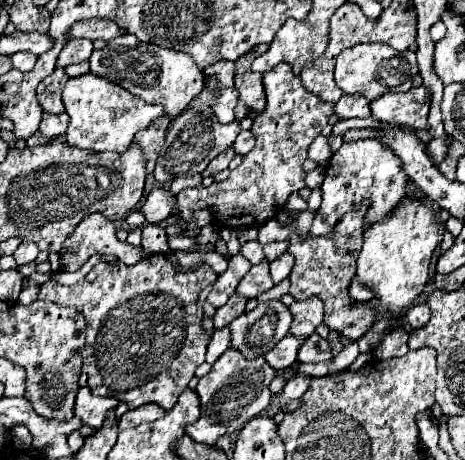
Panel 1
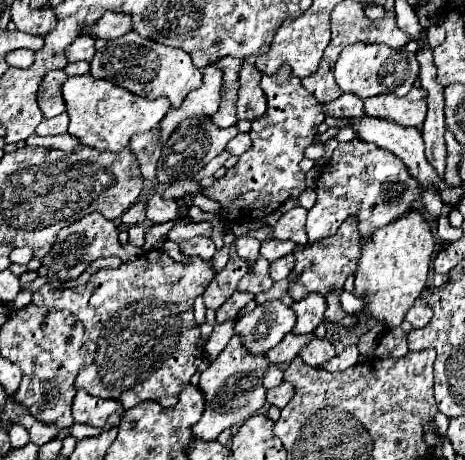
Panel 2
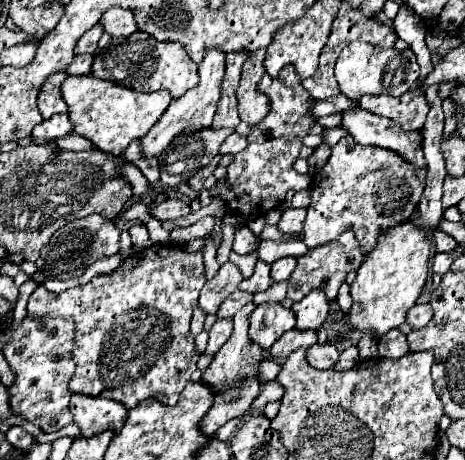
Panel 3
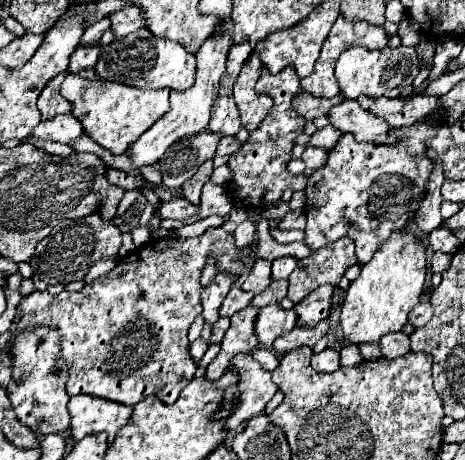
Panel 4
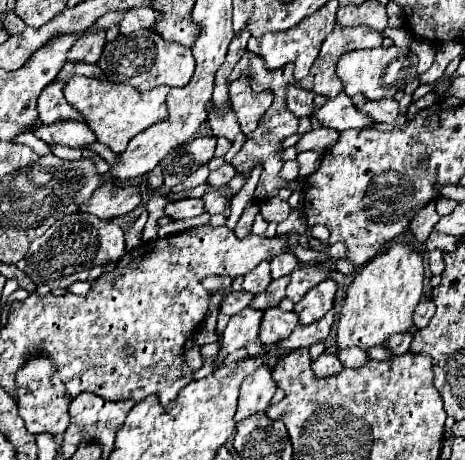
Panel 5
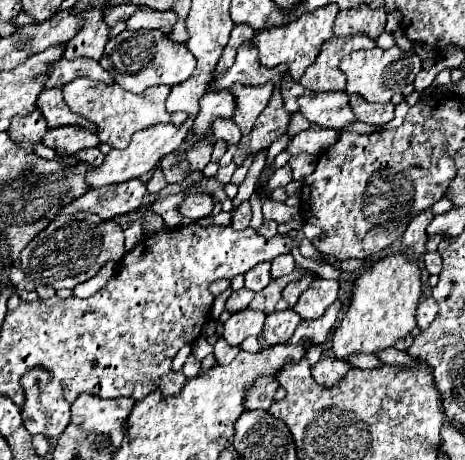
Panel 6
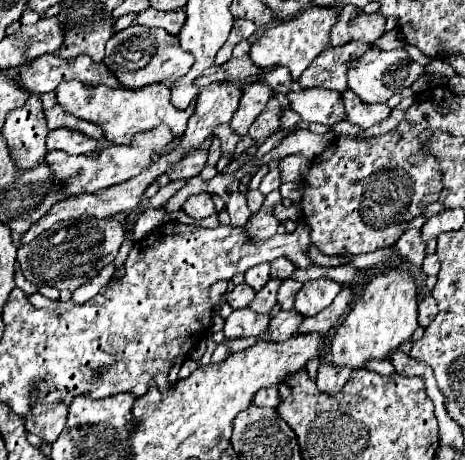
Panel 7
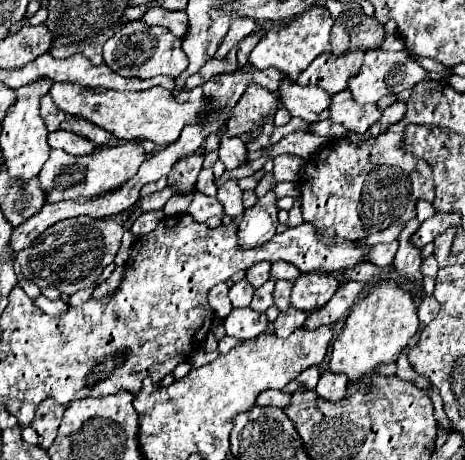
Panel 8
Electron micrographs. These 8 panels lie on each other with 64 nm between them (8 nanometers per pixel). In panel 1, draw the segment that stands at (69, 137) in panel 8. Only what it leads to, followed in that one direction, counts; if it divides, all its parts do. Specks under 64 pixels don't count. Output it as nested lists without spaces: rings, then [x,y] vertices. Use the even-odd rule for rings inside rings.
[[[62,112],[62,114],[44,114],[42,116],[42,122],[40,122],[40,132],[44,136],[58,136],[58,134],[64,134],[68,128],[68,114]]]

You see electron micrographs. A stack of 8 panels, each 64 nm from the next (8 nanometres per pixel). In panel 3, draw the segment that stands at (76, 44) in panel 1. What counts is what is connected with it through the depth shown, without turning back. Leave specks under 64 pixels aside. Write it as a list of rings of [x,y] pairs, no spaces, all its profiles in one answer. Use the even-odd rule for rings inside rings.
[[[100,22],[96,26],[92,26],[80,40],[78,40],[78,46],[76,46],[76,54],[94,54],[96,48],[98,48],[98,38],[102,36],[102,28],[100,28]]]

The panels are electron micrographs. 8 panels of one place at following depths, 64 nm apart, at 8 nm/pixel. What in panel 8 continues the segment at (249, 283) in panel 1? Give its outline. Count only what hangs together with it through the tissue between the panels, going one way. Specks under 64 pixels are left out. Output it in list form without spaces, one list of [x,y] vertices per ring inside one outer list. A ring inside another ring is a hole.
[[[256,262],[252,268],[246,270],[246,278],[254,288],[262,286],[270,278],[270,266],[272,266],[270,262]]]

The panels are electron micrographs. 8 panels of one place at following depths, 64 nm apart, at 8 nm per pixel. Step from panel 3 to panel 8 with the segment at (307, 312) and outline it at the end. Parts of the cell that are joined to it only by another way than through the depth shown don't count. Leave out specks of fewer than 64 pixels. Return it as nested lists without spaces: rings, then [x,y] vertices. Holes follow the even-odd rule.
[[[302,272],[292,288],[290,306],[298,310],[314,312],[324,306],[334,292],[338,290],[338,282],[328,272]]]

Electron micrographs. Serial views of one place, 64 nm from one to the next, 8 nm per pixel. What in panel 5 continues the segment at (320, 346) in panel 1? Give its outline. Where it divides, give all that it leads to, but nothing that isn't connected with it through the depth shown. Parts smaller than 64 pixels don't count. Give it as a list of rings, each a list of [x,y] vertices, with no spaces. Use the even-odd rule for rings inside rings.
[[[324,352],[312,362],[312,370],[318,378],[328,378],[328,376],[338,376],[344,370],[344,366],[342,366],[342,362],[338,360],[336,354]]]

